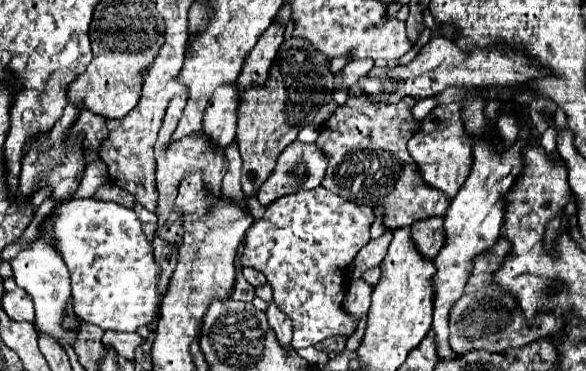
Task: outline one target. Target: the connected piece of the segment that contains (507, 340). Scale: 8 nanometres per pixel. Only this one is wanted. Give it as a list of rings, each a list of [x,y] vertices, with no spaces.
[[[501,237],[495,247],[491,247],[489,251],[485,251],[483,255],[475,257],[475,269],[467,281],[465,293],[463,297],[453,305],[451,309],[451,317],[449,317],[449,343],[453,347],[453,351],[457,355],[465,355],[473,349],[485,349],[485,351],[497,351],[503,353],[509,347],[523,347],[527,343],[545,339],[551,333],[557,333],[563,325],[561,319],[557,319],[555,315],[543,315],[537,317],[533,323],[527,321],[521,313],[521,309],[517,307],[515,299],[509,293],[503,293],[493,281],[491,275],[493,271],[497,271],[505,259],[505,255],[511,251],[511,243]]]

